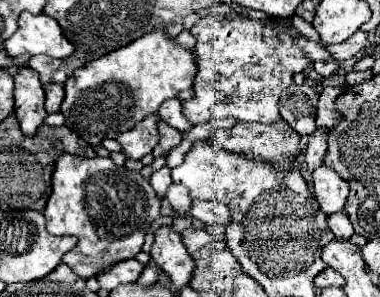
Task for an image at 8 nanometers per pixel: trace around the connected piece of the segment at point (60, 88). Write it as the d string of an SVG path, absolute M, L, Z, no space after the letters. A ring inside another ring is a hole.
M50 83L50 85L44 85L44 91L46 91L46 111L48 113L56 113L60 109L60 103L64 99L64 85L56 85L56 83Z

